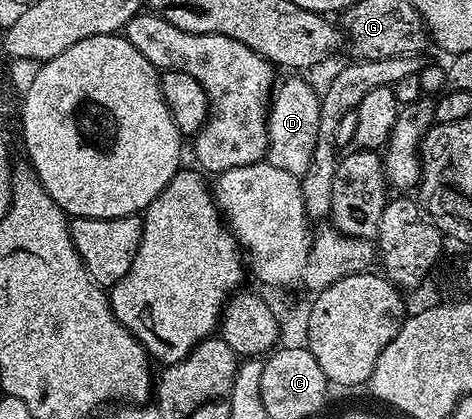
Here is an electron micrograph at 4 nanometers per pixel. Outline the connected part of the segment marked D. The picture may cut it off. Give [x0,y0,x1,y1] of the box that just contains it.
[266,76,320,176]

